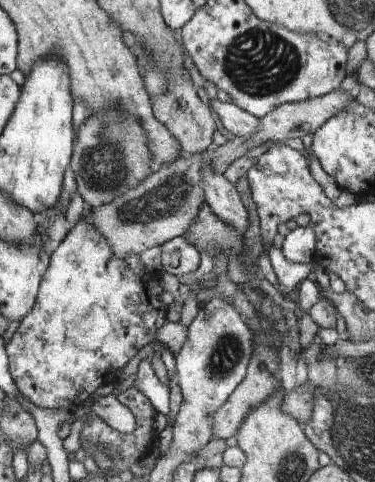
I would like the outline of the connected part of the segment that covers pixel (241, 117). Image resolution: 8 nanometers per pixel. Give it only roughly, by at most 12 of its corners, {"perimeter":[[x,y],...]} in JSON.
{"perimeter":[[214,98],[210,107],[230,137],[249,139],[261,119]]}

